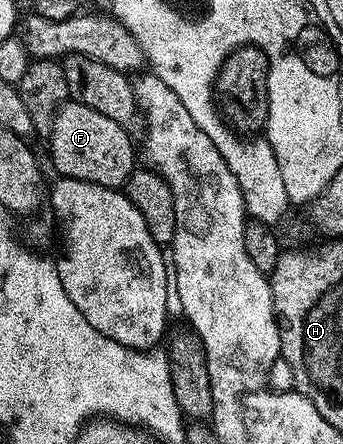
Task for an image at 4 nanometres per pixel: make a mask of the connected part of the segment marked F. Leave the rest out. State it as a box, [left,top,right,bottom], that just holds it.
[46,99,137,189]

